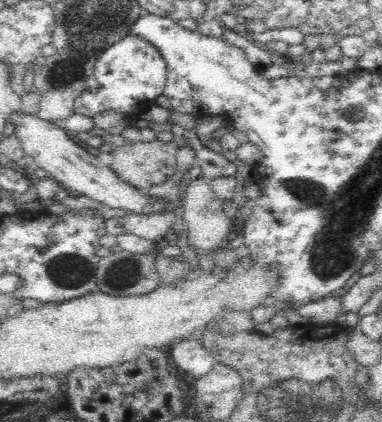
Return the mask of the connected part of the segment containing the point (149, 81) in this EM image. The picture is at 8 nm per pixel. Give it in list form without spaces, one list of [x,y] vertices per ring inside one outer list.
[[[136,35],[124,36],[106,50],[103,50],[96,60],[93,73],[86,79],[84,91],[74,102],[74,113],[92,117],[98,112],[110,109],[125,114],[129,119],[138,117],[146,107],[155,104],[156,99],[163,94],[166,82],[167,64],[158,49],[142,37]]]

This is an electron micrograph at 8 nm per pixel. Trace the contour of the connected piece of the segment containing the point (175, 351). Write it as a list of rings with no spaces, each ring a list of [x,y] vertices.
[[[186,338],[173,343],[168,355],[173,364],[190,374],[192,378],[202,378],[216,363],[210,351],[204,348],[198,339]]]

